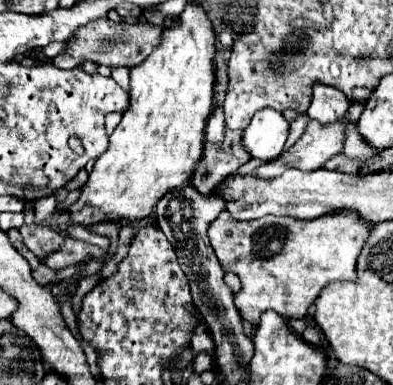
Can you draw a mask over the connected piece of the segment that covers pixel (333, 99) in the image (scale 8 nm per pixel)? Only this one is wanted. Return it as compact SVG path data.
M319 83L313 87L313 99L307 115L321 125L331 125L345 121L345 113L349 113L351 103L353 101L349 101L349 97L345 97L345 93L341 93L339 89Z

